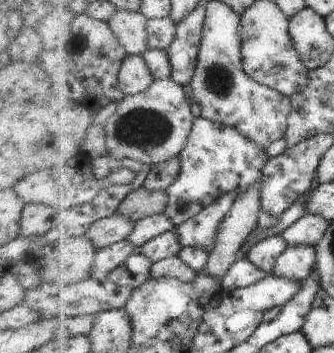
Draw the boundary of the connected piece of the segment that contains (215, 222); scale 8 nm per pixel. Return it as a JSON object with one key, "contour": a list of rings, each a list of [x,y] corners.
{"contour":[[[240,192],[225,194],[216,201],[216,204],[205,207],[198,216],[188,220],[186,224],[177,226],[180,242],[184,247],[204,248],[212,254],[218,242],[220,228],[239,196]]]}

